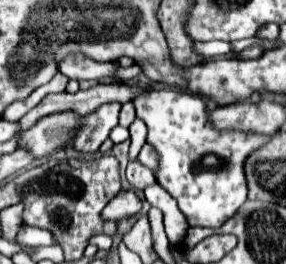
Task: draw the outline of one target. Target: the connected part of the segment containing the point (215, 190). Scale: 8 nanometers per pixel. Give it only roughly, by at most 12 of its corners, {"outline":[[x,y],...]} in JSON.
{"outline":[[199,95],[133,101],[157,183],[189,225],[221,227],[247,199],[243,163],[269,141],[217,131]]}

